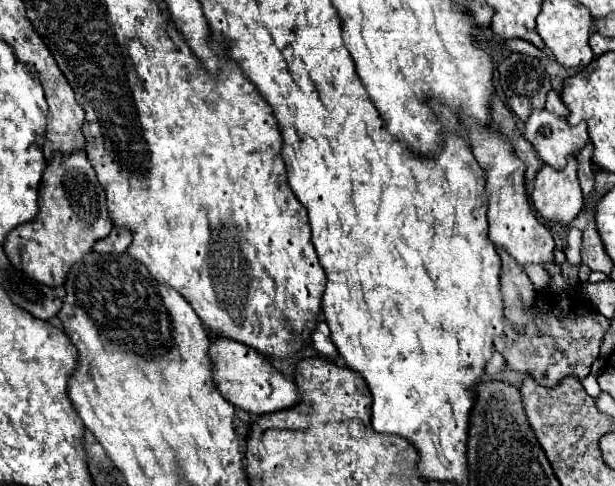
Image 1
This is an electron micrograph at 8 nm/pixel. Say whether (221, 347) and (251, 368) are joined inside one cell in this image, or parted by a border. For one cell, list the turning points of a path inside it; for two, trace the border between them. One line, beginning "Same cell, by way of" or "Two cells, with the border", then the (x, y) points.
Same cell, by way of (238, 362)

